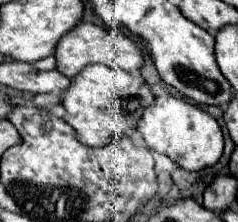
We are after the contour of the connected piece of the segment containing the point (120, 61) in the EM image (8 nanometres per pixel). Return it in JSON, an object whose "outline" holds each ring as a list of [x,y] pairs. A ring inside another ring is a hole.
{"outline":[[[81,22],[65,38],[61,38],[61,42],[57,44],[57,50],[55,50],[55,58],[57,58],[57,70],[69,78],[77,76],[77,72],[81,72],[81,68],[85,68],[85,64],[95,64],[95,62],[107,64],[111,68],[121,68],[121,70],[127,70],[133,74],[139,72],[145,64],[143,52],[131,36],[117,32],[117,30],[107,30],[107,28],[95,26],[91,22]]]}

